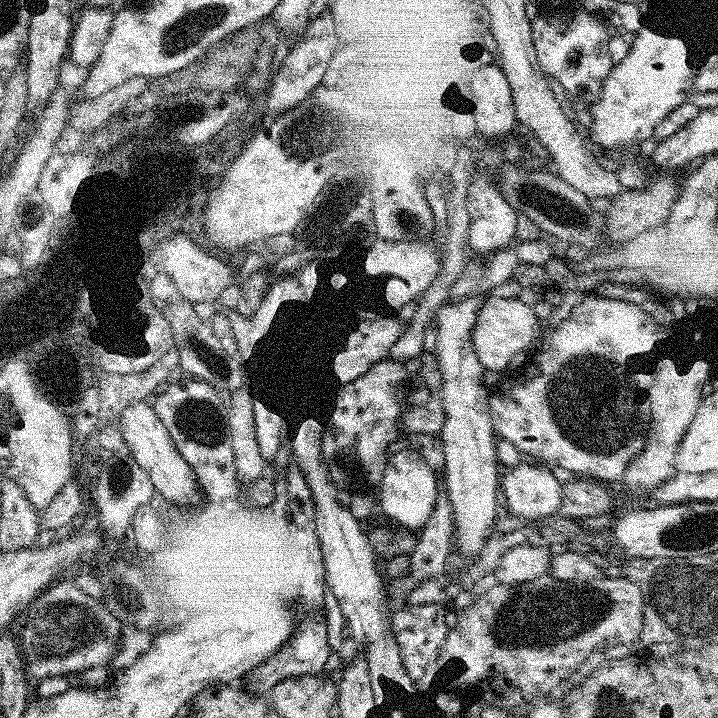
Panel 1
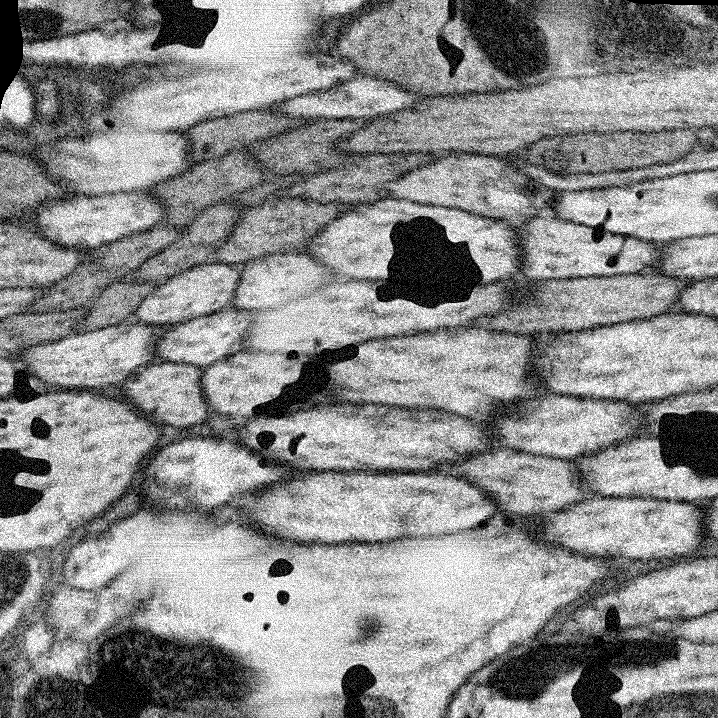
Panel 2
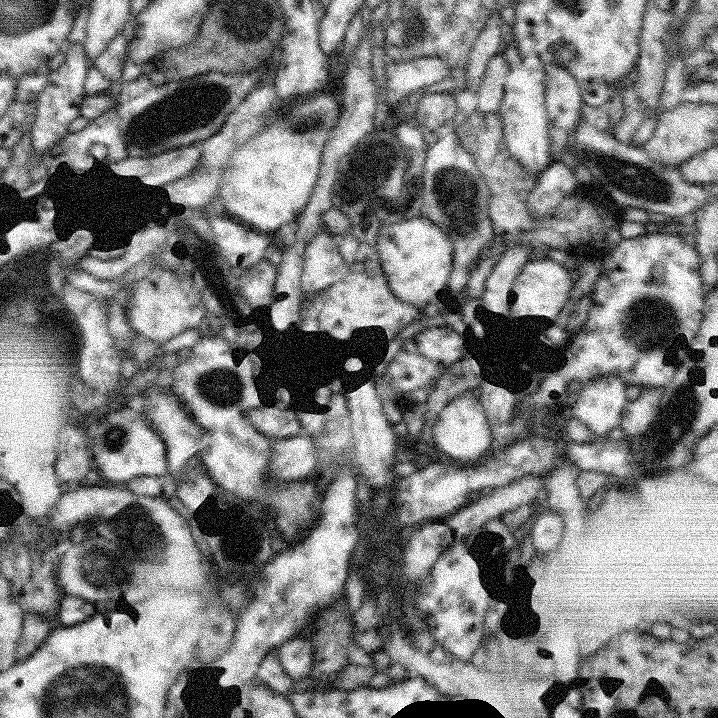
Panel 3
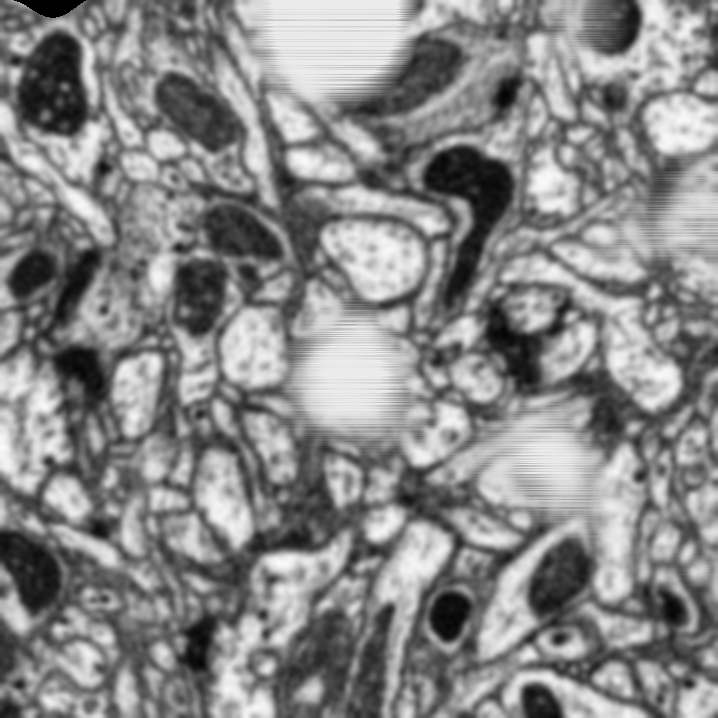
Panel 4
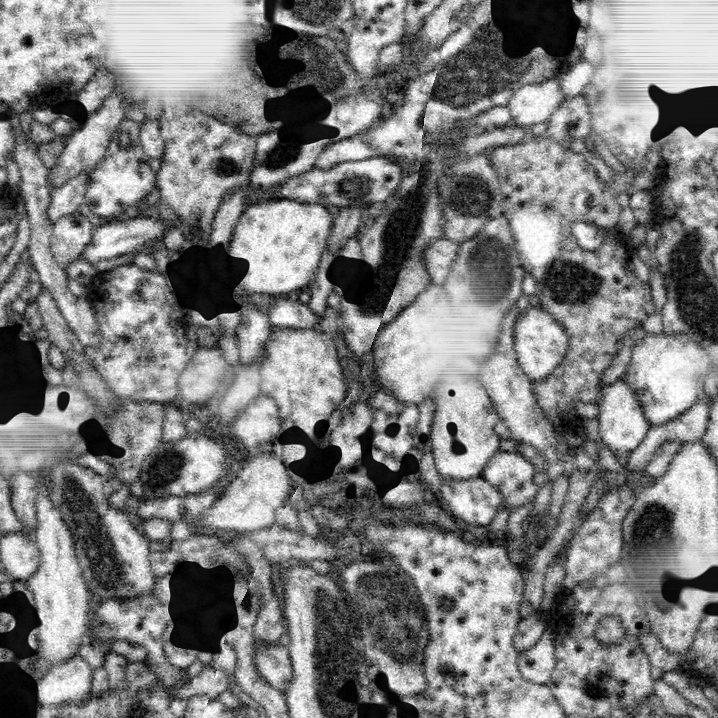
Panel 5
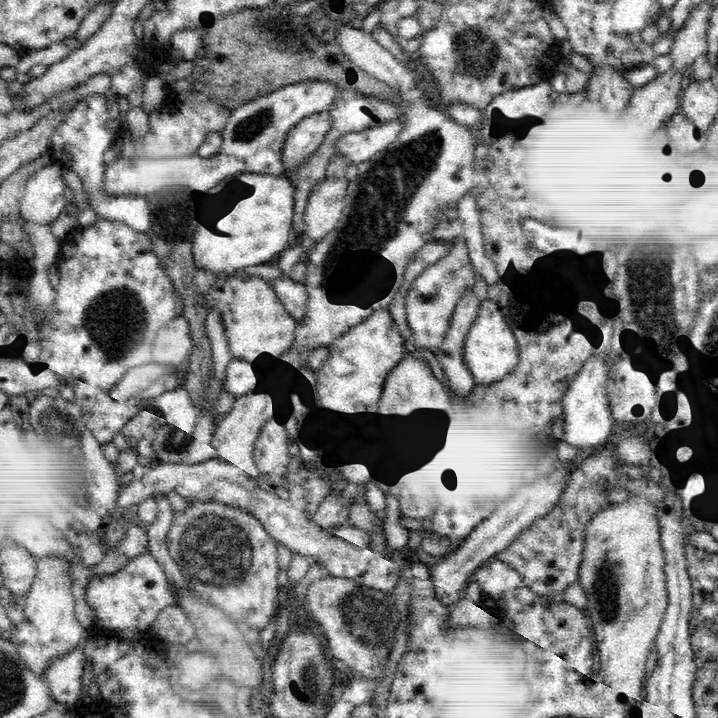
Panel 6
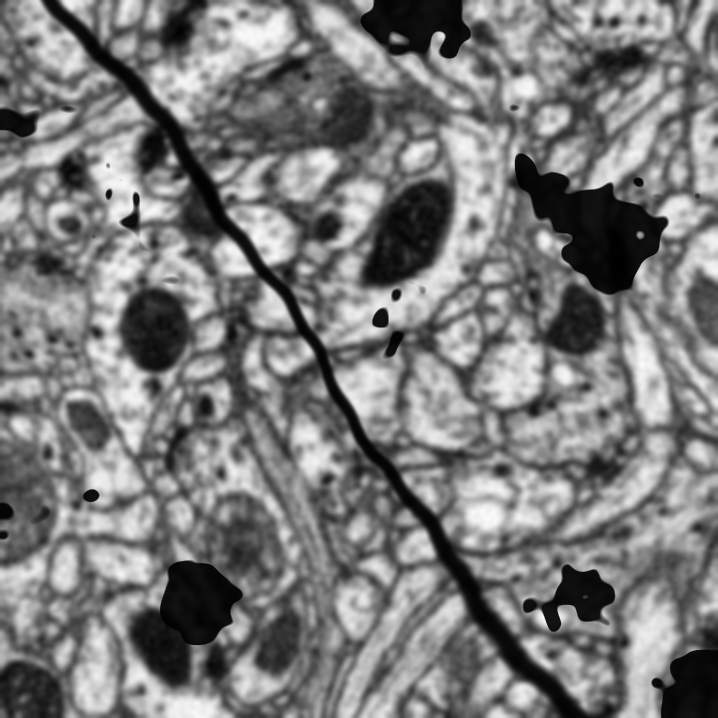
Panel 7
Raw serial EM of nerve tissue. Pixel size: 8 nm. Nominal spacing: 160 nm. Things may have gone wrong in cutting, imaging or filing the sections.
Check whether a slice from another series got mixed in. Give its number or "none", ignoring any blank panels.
2

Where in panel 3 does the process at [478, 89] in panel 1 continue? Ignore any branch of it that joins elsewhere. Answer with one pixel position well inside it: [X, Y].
[522, 109]

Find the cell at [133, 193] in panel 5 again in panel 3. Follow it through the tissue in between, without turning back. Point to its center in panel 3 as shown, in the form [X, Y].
[105, 129]

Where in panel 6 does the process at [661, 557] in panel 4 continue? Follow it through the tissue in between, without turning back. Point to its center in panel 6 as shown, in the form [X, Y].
[37, 535]

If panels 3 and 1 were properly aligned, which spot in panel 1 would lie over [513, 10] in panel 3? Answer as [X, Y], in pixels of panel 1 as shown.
[507, 35]

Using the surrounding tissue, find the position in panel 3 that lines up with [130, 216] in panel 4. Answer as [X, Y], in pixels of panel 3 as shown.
[534, 132]

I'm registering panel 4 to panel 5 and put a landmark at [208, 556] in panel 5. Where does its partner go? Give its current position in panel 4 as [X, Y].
[475, 552]

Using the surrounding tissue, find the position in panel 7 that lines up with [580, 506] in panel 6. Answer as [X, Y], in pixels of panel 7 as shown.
[631, 529]

